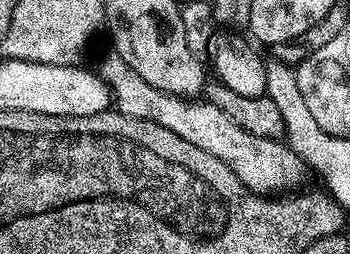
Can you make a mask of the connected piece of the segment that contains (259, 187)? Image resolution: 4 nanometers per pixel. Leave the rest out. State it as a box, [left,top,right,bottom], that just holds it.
[100,54,308,196]

